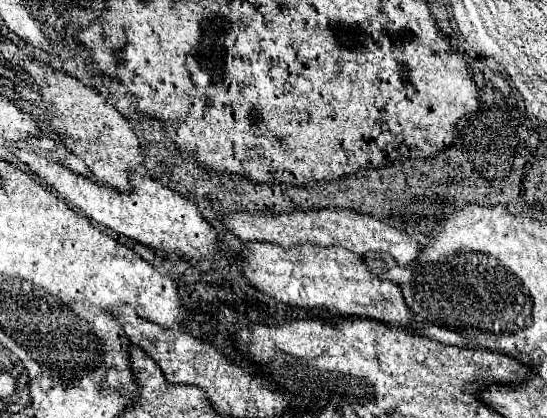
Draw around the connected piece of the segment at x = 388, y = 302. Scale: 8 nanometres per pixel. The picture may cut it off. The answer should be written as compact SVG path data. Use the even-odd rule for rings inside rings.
M243 242L239 268L253 288L277 302L301 308L331 306L341 316L363 316L379 322L411 324L411 310L405 306L401 288L395 282L381 280L369 272L361 256L345 248L323 248L301 244L283 248L271 242Z

